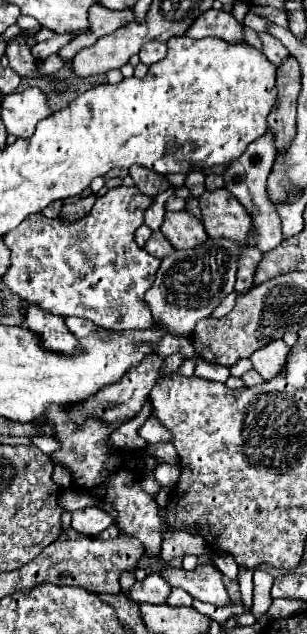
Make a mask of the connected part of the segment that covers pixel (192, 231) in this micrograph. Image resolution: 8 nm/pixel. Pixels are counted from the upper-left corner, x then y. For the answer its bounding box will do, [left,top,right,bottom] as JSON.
[161,210,207,248]

